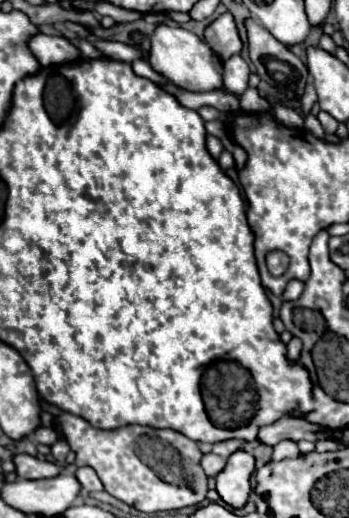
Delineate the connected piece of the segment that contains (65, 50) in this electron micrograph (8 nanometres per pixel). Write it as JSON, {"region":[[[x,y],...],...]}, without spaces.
{"region":[[[38,34],[30,40],[30,50],[44,68],[70,64],[82,58],[82,52],[74,44],[70,44],[66,38],[60,38],[60,36]]]}

